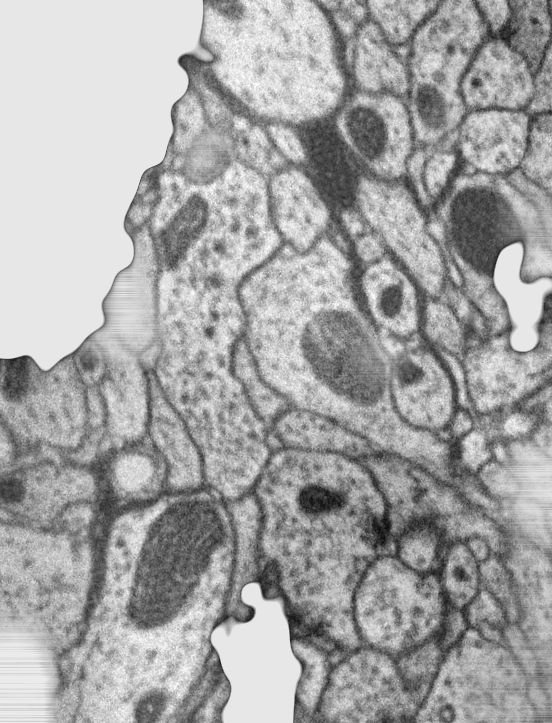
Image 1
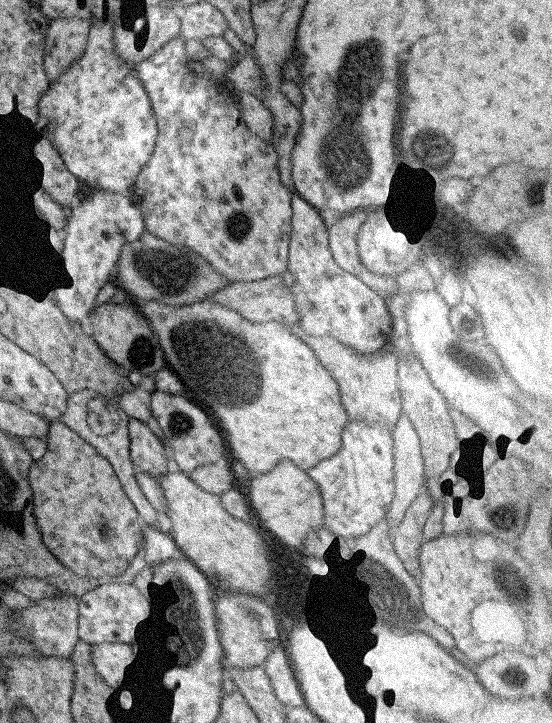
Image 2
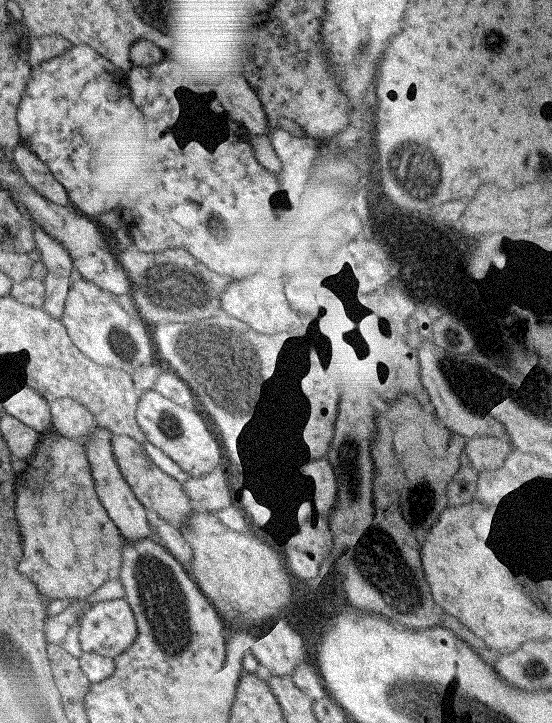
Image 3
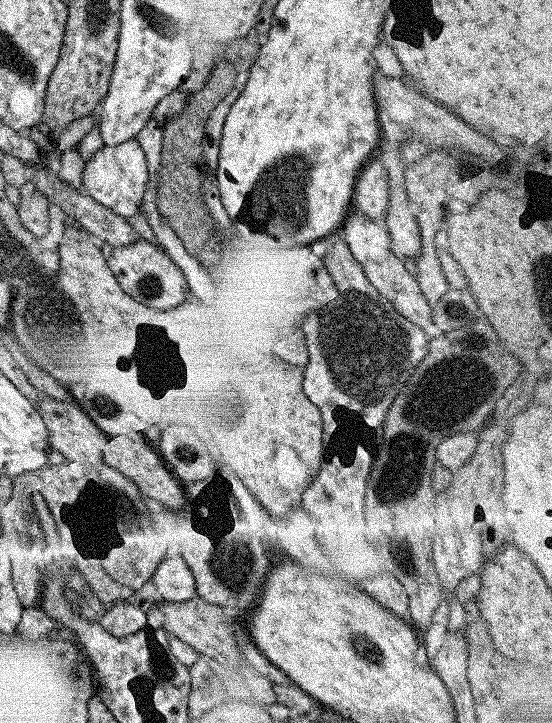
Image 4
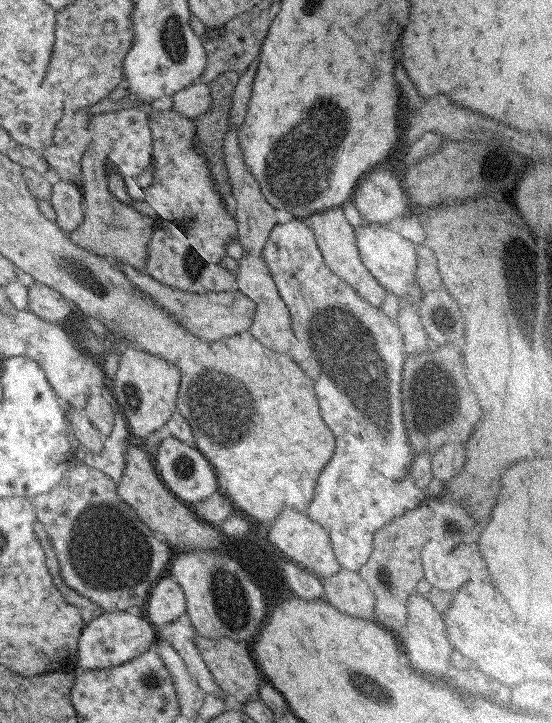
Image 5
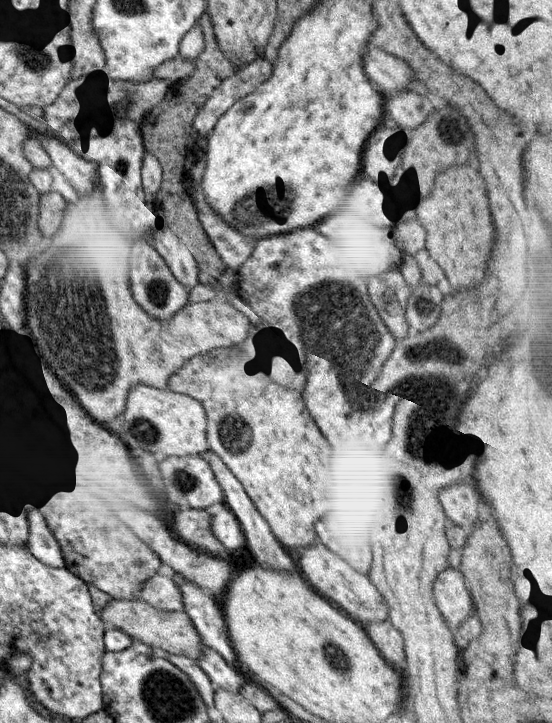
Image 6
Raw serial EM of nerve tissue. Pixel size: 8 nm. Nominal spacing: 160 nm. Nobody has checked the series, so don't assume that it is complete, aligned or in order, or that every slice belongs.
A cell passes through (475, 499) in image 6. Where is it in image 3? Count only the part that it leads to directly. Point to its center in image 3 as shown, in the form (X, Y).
(483, 454)

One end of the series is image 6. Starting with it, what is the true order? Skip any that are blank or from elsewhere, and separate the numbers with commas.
6, 4, 5, 1, 2, 3

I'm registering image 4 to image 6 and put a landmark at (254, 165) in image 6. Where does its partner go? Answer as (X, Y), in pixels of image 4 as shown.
(253, 177)

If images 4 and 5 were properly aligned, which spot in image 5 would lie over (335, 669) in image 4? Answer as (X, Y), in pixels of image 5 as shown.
(307, 679)

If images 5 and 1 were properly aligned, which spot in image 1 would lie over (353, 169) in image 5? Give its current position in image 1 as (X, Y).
(143, 522)

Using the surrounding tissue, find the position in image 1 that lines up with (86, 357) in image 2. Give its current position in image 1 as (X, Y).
(467, 404)

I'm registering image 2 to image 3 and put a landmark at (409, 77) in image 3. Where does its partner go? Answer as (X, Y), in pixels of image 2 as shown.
(423, 72)

